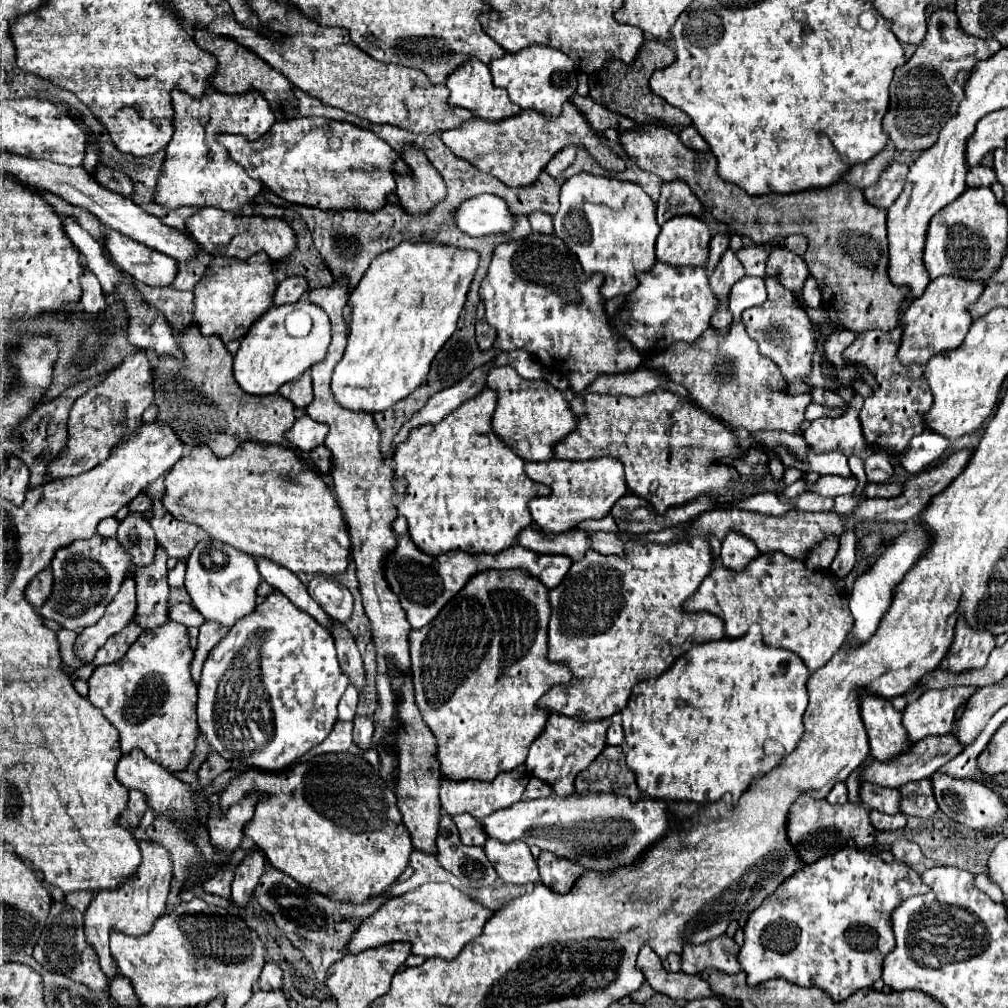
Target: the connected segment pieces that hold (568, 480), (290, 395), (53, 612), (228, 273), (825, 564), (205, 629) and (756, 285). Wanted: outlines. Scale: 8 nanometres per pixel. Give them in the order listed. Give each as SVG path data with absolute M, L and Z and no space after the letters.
M593 458L587 462L527 462L525 472L531 480L551 486L551 494L535 498L529 502L533 522L549 534L559 534L571 530L575 524L591 518L603 518L609 514L611 506L627 494L627 482L623 474L623 464L615 458Z
M303 374L303 378L297 378L295 382L283 386L279 390L279 394L283 398L287 398L289 402L293 402L297 408L307 406L313 400L313 390L311 390L311 376Z
M95 534L89 540L75 540L67 548L61 548L51 562L51 570L55 576L53 594L39 614L59 622L67 630L77 630L95 624L103 616L105 606L119 592L131 570L131 558L127 558L127 552L123 552L117 538L103 538Z
M263 252L247 260L215 256L207 266L205 276L193 290L195 294L193 320L199 324L205 336L217 334L225 344L229 344L231 340L241 340L247 334L249 326L253 326L253 322L257 322L267 310L275 306L273 294L277 286L279 280L275 278L275 266L271 266L271 260Z
M829 538L821 546L815 546L805 562L811 568L829 568L829 564L835 558L837 550L839 550L839 542L835 538Z
M205 622L201 628L199 628L199 644L195 648L195 658L193 658L193 664L191 664L191 672L193 672L193 680L199 682L199 676L201 676L201 666L205 662L205 658L209 656L211 648L221 640L225 638L225 634L229 632L229 626L219 626L217 622Z
M743 276L729 292L729 310L735 316L735 320L741 318L743 310L751 306L759 306L767 298L767 290L761 278Z

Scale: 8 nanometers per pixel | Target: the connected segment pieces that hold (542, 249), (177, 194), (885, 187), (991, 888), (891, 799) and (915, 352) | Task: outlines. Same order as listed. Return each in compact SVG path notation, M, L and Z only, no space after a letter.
M531 232L525 238L499 244L479 290L487 310L487 322L491 322L491 326L497 330L493 348L499 352L525 350L533 354L549 370L565 374L569 378L569 388L575 392L585 390L599 374L621 374L637 370L643 362L639 352L627 340L617 340L615 332L609 328L609 320L603 310L603 296L599 292L601 282L603 276L585 274L575 254L571 254L567 244L553 234L547 236Z
M173 90L171 98L175 108L175 134L167 146L163 170L157 178L155 202L165 208L215 206L241 214L241 208L255 200L263 184L251 178L237 162L229 160L225 150L203 150L205 140L213 140L219 132L233 132L233 122L245 122L247 138L263 136L275 124L271 106L267 106L263 96L255 94L255 90L251 90L251 94L219 94L217 90L207 90L201 98L191 98L181 90Z
M893 162L891 166L887 166L887 170L883 170L879 182L875 182L873 186L863 190L865 200L875 208L887 210L895 202L895 198L901 194L907 172L909 172L909 166L899 164L899 162Z
M978 874L975 876L975 886L985 892L995 902L1003 903L1003 894L1000 888L995 885L987 874Z
M865 782L863 786L859 786L861 792L861 800L867 808L879 810L883 814L901 814L899 810L899 790L897 788L883 788L883 786L875 786Z
M941 276L937 280L931 280L923 296L911 300L901 316L903 336L897 350L897 358L903 364L925 364L935 354L959 348L973 322L967 308L981 296L983 288L983 282L969 282L953 276Z

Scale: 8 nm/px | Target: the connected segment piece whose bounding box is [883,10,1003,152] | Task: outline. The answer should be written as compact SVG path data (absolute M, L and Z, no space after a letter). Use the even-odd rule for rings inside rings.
M935 10L927 22L927 36L921 46L917 46L917 52L895 70L895 78L891 82L891 106L883 118L883 130L891 138L897 152L923 152L931 148L937 142L937 134L941 128L955 116L955 110L959 108L959 102L963 100L963 90L967 84L967 78L971 76L971 70L977 62L991 58L997 50L1001 50L999 42L995 40L981 40L971 34L967 34L959 22L955 12L951 10Z

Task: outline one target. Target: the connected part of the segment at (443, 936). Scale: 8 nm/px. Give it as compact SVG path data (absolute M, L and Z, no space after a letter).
M429 882L403 896L389 898L373 916L365 918L349 942L349 952L357 954L367 948L403 940L411 942L413 954L419 954L423 958L439 956L443 960L453 960L459 956L467 942L475 940L483 932L489 916L489 908L469 898L467 894L461 894L455 886Z

